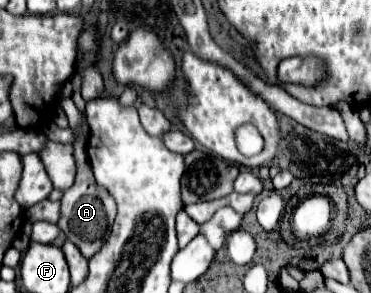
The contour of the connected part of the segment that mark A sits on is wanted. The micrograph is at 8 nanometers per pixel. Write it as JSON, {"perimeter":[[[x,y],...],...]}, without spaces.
{"perimeter":[[[79,135],[75,141],[73,141],[73,157],[75,157],[75,167],[77,167],[77,175],[75,175],[75,183],[63,191],[63,197],[61,197],[61,217],[57,221],[59,229],[67,235],[69,241],[73,241],[81,253],[91,259],[99,249],[101,249],[101,243],[107,239],[109,235],[109,211],[111,215],[115,213],[115,199],[101,187],[95,183],[93,179],[93,171],[89,167],[89,161],[87,161],[87,155],[85,155],[85,137]]]}

